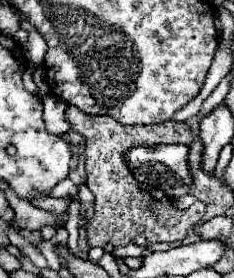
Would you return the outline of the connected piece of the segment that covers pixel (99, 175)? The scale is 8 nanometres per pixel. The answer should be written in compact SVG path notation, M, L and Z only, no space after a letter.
M68 105L66 121L72 131L84 137L84 163L88 175L88 189L96 199L96 215L88 227L88 245L104 247L112 243L114 247L122 247L132 243L138 235L144 235L148 243L176 243L186 239L186 233L194 229L204 217L204 203L194 203L190 209L174 209L172 199L152 197L149 188L134 179L130 167L126 163L126 151L136 145L162 145L162 143L192 143L194 133L188 123L168 121L160 125L122 125L106 115L86 115L78 111L78 107Z

